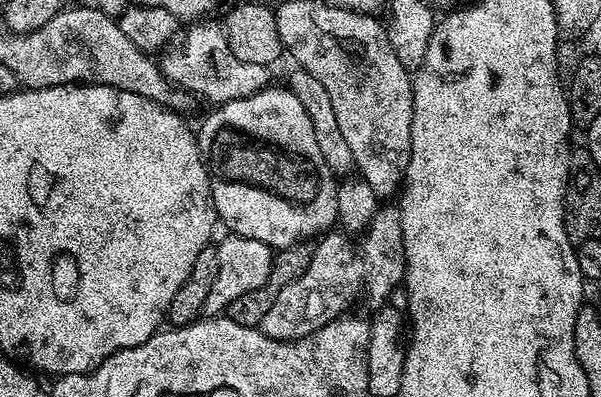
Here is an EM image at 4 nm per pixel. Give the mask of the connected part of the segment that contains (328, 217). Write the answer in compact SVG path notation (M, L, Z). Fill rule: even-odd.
M272 83L257 91L257 95L214 106L203 126L197 129L199 153L211 177L216 218L222 224L224 221L231 233L261 239L261 243L270 245L275 251L310 242L328 232L339 219L337 177L331 172L329 163L325 163L321 146L313 136L313 119L309 119L301 99L297 99L289 87L280 85Z

